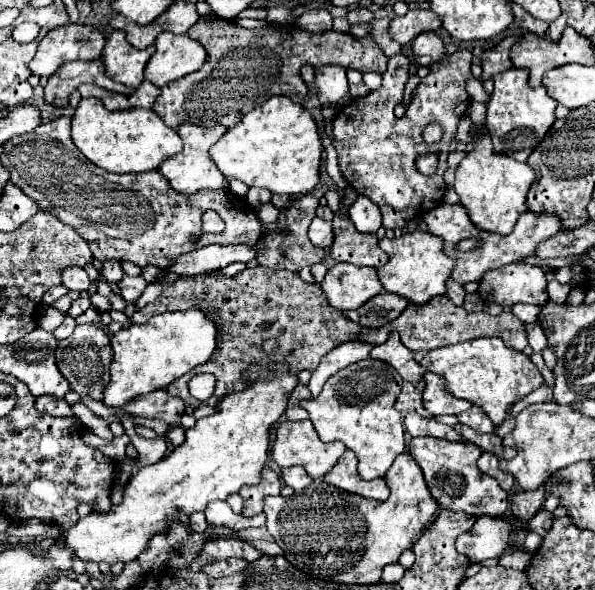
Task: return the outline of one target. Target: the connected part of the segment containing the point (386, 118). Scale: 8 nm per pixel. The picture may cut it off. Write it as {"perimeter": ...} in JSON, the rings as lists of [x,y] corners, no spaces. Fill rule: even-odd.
{"perimeter":[[[457,50],[445,62],[433,64],[429,74],[415,88],[407,114],[397,118],[393,108],[403,100],[411,60],[405,54],[395,54],[389,58],[383,84],[377,90],[371,90],[367,96],[351,100],[337,112],[333,120],[333,144],[339,152],[341,172],[355,192],[365,194],[379,204],[385,230],[405,228],[411,218],[421,216],[443,202],[443,174],[447,170],[449,144],[457,132],[459,118],[467,112],[471,102],[465,90],[465,80],[471,76],[471,58],[471,50]],[[431,122],[437,122],[443,128],[443,136],[437,144],[423,142],[423,128]],[[425,150],[439,154],[439,168],[433,176],[423,176],[415,168],[415,158]]]}

